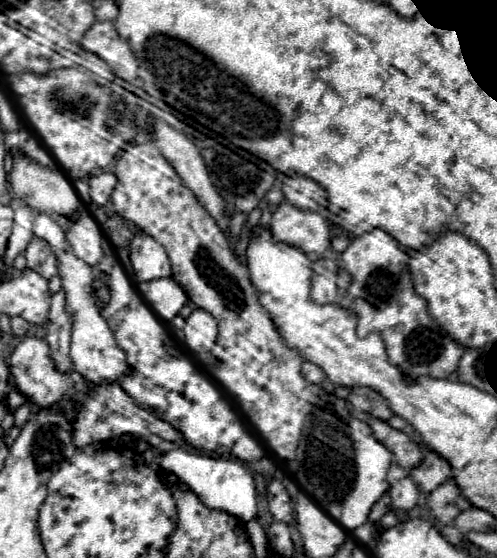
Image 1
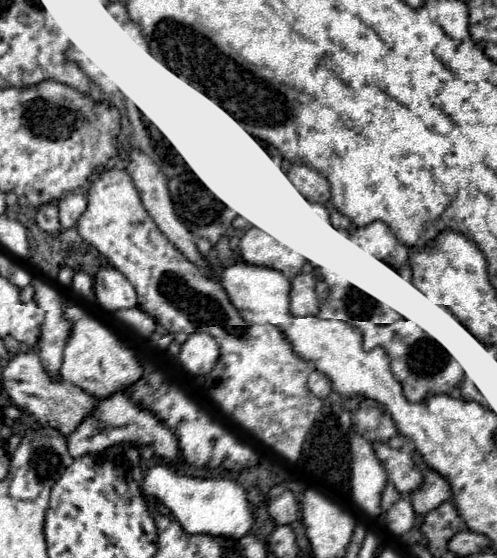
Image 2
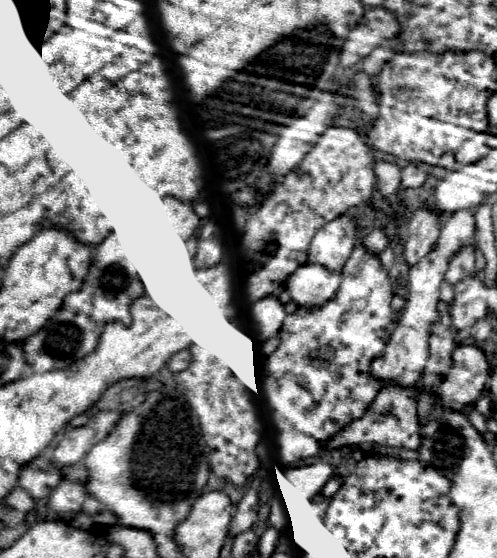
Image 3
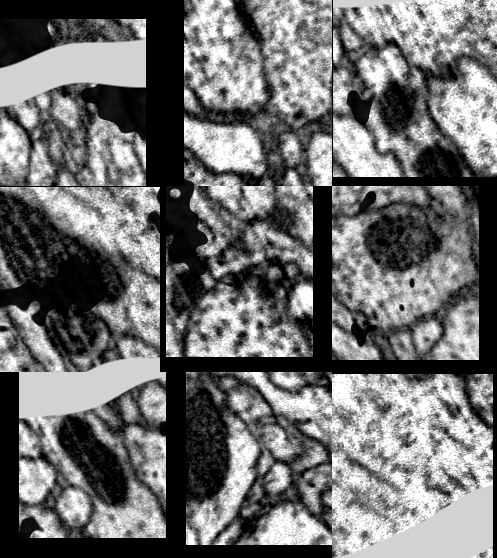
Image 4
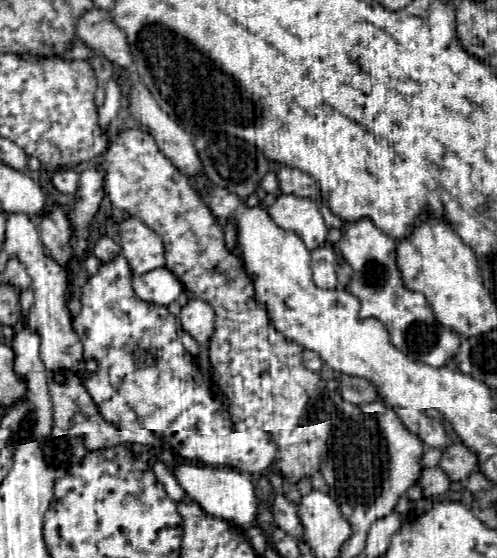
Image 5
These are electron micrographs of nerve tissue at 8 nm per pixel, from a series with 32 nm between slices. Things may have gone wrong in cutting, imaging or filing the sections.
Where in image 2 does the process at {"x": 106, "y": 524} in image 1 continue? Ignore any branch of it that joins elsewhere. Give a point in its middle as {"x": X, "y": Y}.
{"x": 100, "y": 533}

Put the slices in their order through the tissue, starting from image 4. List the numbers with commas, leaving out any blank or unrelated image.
4, 2, 1, 3, 5

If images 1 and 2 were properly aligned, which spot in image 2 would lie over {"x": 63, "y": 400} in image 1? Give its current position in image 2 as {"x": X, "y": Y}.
{"x": 58, "y": 412}

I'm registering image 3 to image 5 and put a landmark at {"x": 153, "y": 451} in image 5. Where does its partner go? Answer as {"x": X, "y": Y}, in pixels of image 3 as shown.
{"x": 349, "y": 450}

